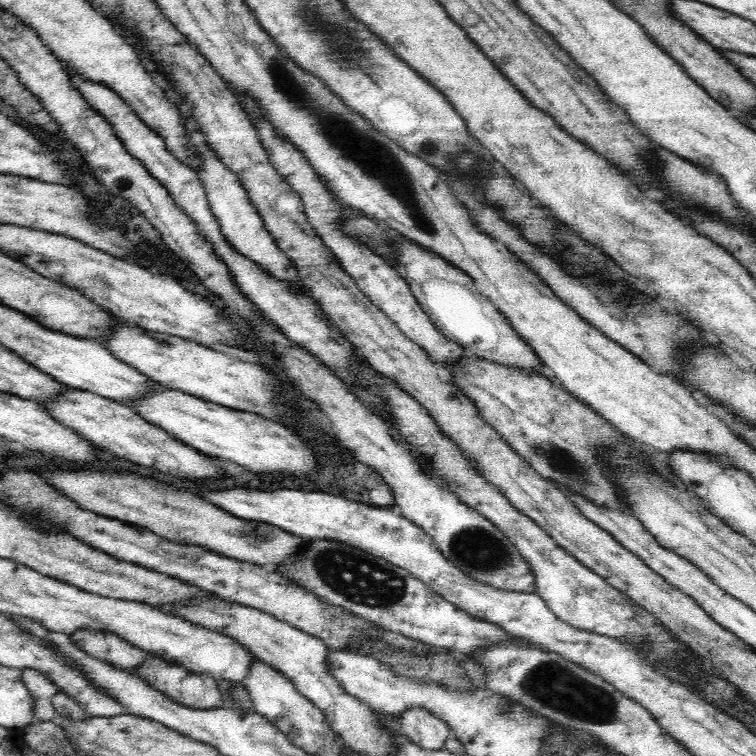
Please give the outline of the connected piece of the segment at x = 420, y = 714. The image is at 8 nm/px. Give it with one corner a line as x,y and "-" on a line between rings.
410,708
400,716
399,721
403,735
420,750
432,752
445,748
450,728
427,710

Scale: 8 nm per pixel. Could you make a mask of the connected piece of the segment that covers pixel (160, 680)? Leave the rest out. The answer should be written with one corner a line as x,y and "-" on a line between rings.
148,654
146,662
140,666
140,678
178,706
196,710
218,710
225,706
219,684
211,676
191,674
182,666
173,666
163,658
154,658

